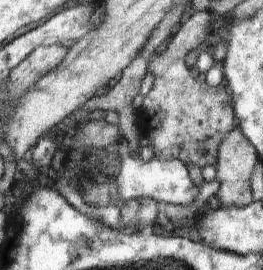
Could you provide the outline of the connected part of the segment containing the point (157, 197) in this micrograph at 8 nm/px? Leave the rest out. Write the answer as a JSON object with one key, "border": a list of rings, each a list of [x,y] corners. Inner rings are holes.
{"border":[[[123,155],[122,159],[122,171],[114,177],[119,191],[119,207],[129,199],[141,199],[141,197],[153,199],[157,203],[163,201],[167,204],[183,205],[183,207],[191,207],[195,203],[200,189],[189,177],[186,165],[179,159],[161,161],[153,158],[151,161],[143,161],[139,156],[129,155]]]}

